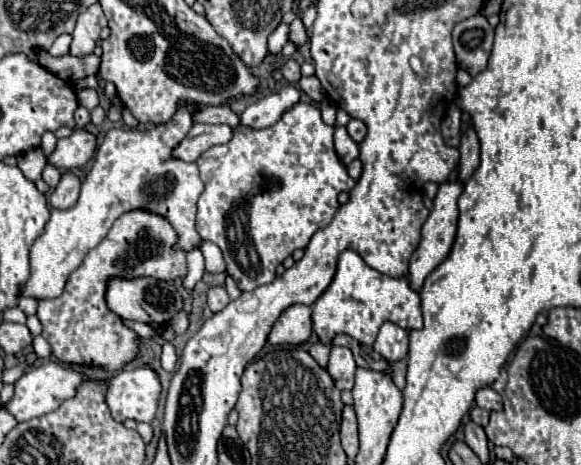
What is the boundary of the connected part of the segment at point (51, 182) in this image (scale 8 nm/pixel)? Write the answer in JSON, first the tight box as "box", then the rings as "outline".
{"box":[42,165,60,189],"outline":[[[46,165],[46,169],[42,171],[42,179],[44,179],[44,183],[46,183],[50,189],[54,189],[54,187],[58,185],[58,181],[60,181],[60,171],[58,171],[56,167]]]}

